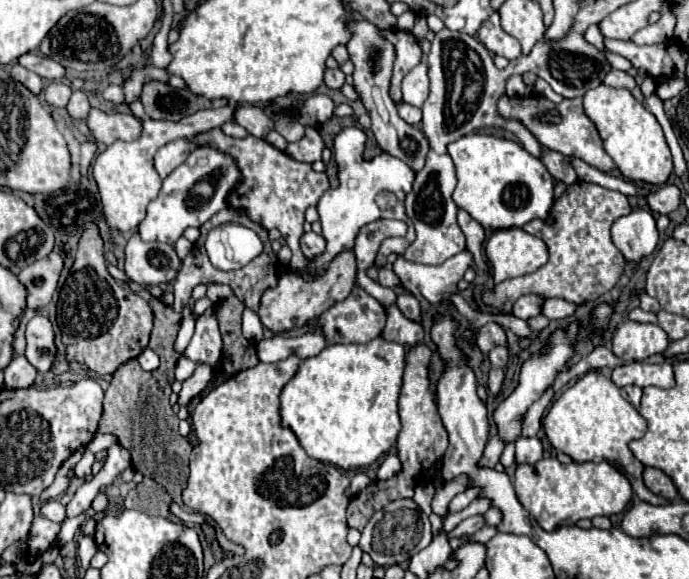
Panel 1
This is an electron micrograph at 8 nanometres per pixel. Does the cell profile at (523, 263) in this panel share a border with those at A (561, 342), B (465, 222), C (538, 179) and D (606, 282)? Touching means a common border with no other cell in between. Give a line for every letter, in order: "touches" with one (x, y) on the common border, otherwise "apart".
A: apart
B: touches (486, 262)
C: touches (508, 228)
D: touches (539, 266)

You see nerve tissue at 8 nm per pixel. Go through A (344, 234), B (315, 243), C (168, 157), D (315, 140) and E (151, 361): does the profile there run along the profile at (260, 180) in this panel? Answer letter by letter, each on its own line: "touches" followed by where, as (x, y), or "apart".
A: touches (322, 195)
B: touches (299, 247)
C: touches (193, 141)
D: touches (296, 158)
E: apart

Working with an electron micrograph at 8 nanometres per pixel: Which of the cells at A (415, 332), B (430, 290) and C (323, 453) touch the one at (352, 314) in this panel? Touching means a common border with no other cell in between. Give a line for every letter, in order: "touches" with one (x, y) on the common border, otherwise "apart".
A: touches (385, 322)
B: apart
C: touches (354, 342)

